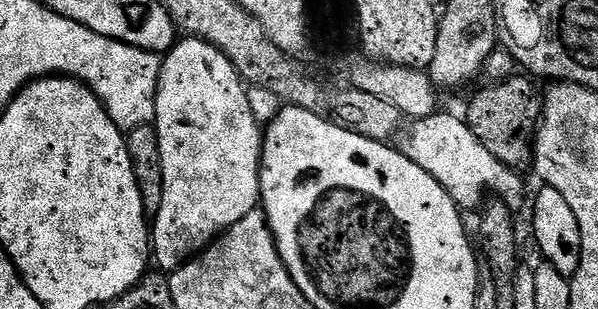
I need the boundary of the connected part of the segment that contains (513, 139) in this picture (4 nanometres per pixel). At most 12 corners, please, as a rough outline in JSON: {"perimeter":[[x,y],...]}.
{"perimeter":[[537,80],[489,82],[468,103],[474,137],[531,168],[544,116]]}

